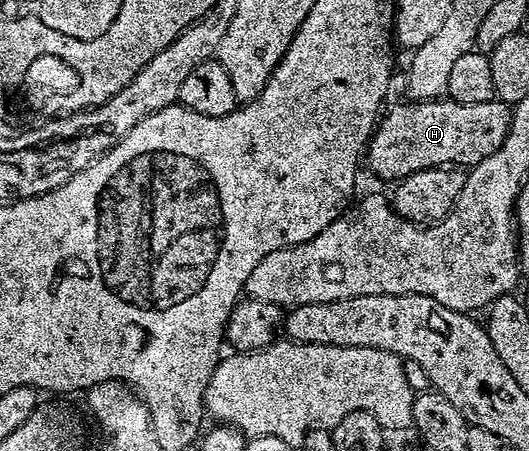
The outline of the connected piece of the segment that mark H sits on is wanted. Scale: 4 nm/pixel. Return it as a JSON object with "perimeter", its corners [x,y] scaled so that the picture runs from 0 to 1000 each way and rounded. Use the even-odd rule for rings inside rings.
{"perimeter":[[[851,217],[747,231],[718,255],[690,330],[690,364],[709,390],[752,404],[788,377],[888,368],[924,350],[962,288],[968,233],[949,222],[864,226]]]}

